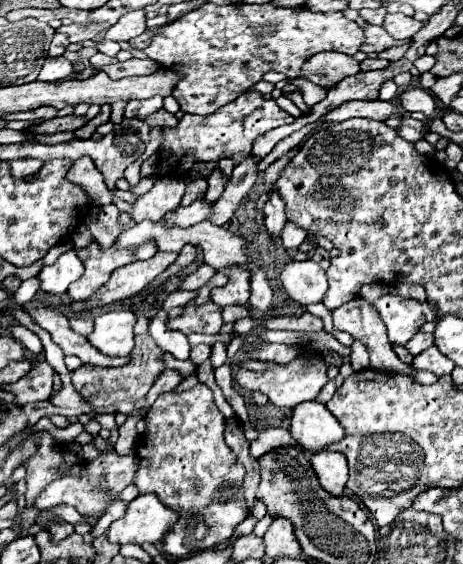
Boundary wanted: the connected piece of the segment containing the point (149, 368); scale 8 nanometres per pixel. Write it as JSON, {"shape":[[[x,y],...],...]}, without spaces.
{"shape":[[[140,316],[136,320],[134,340],[136,340],[136,344],[134,344],[134,350],[132,350],[132,362],[128,362],[126,366],[96,367],[84,364],[84,366],[80,366],[78,370],[72,372],[72,384],[74,384],[76,392],[84,400],[88,400],[94,408],[112,406],[112,404],[122,402],[126,398],[132,398],[132,400],[142,398],[150,390],[150,386],[158,378],[158,374],[164,370],[162,350],[154,344],[154,340],[148,334],[148,318]]]}

